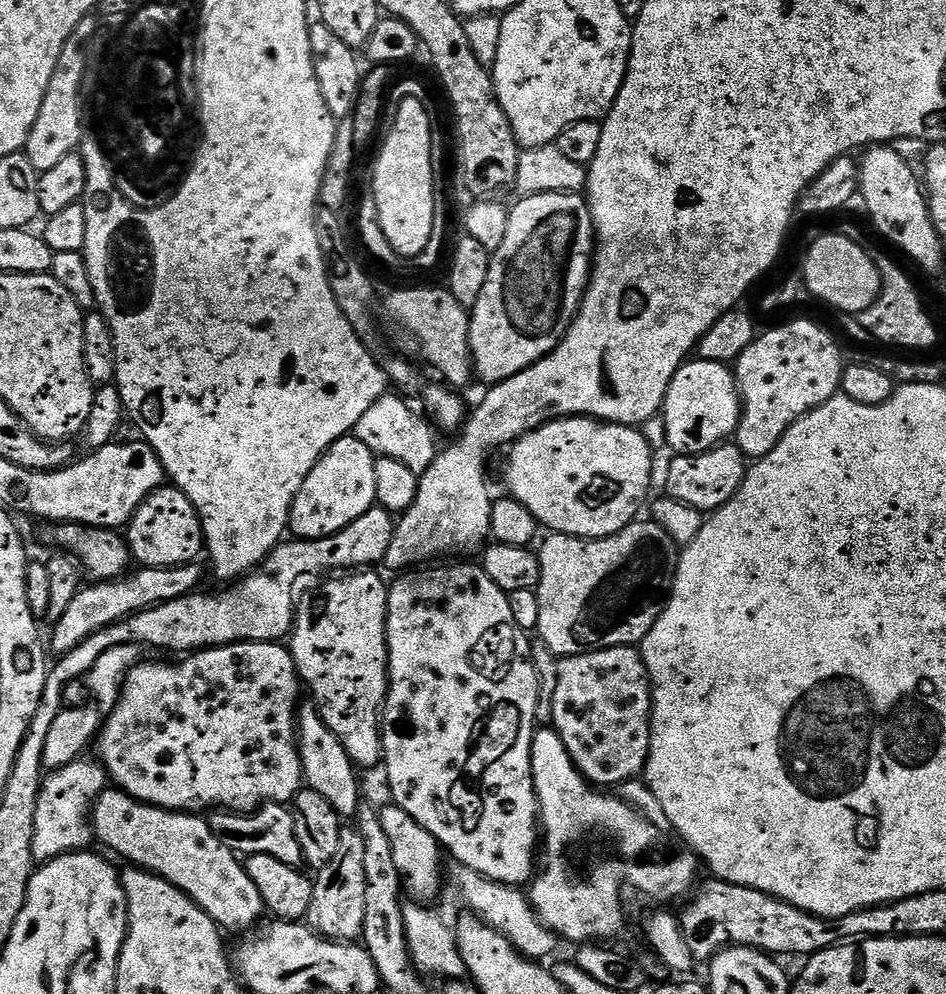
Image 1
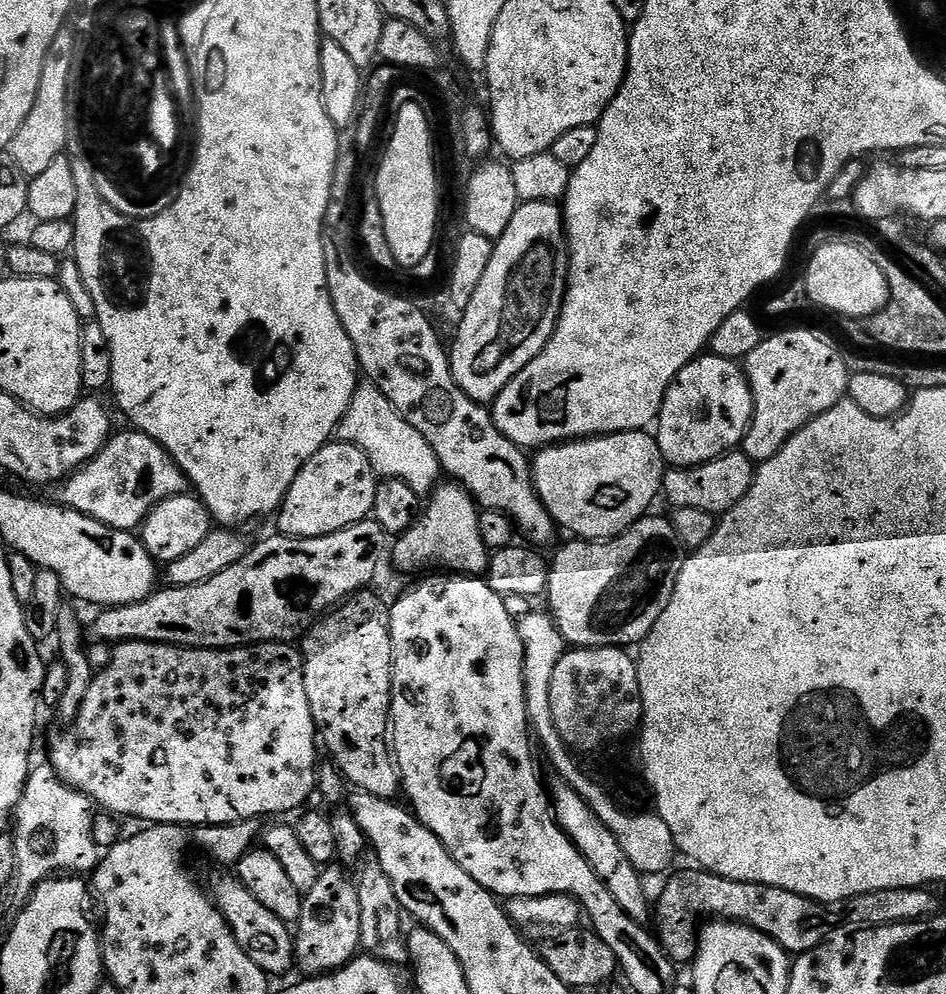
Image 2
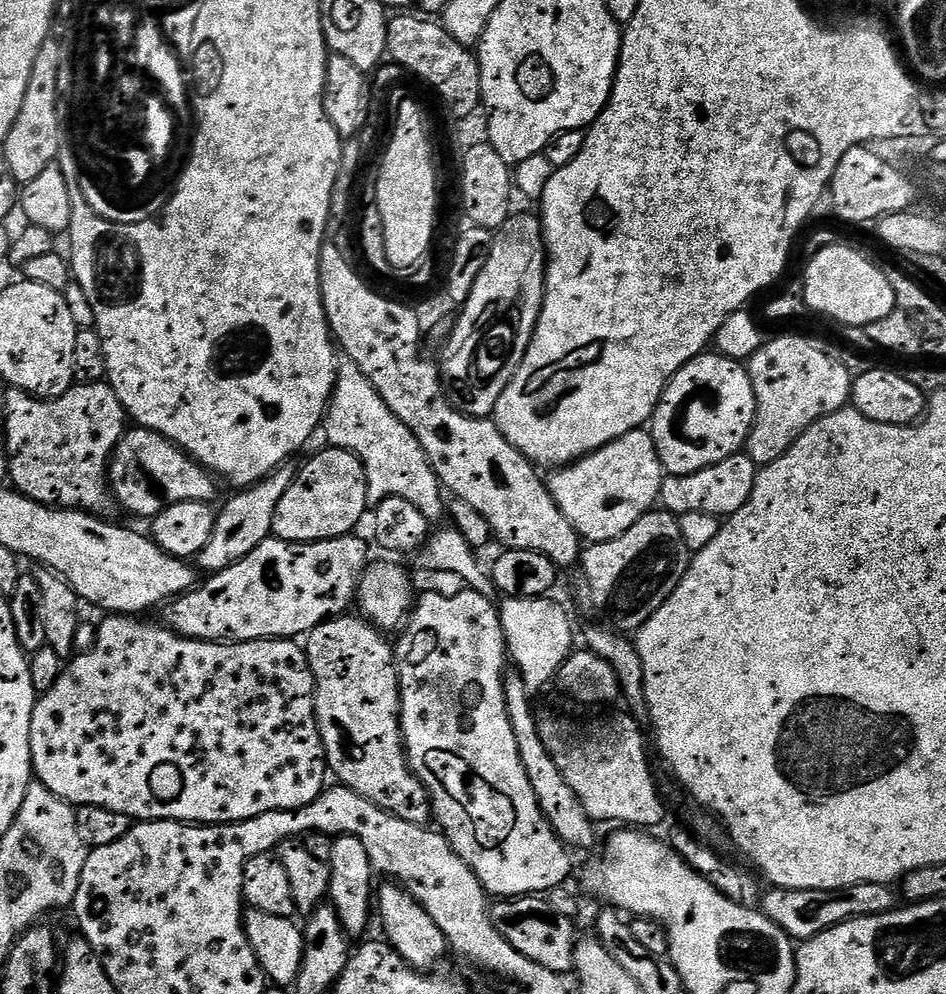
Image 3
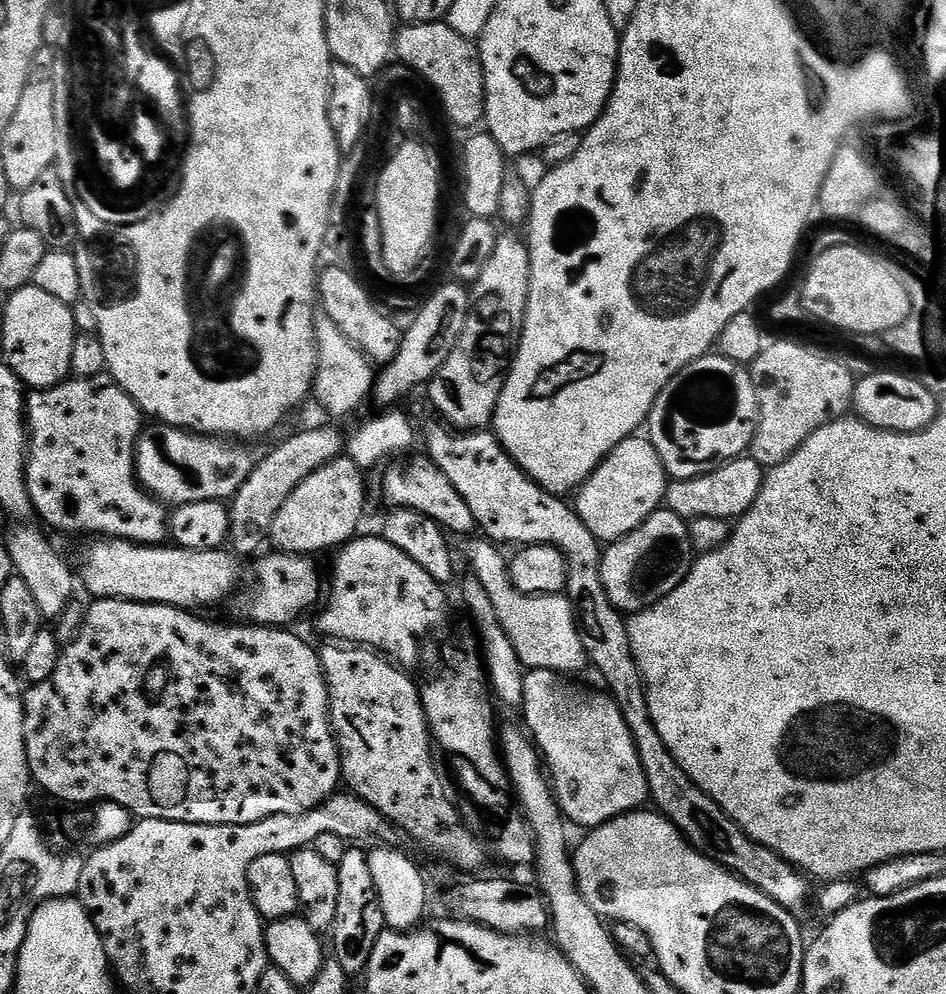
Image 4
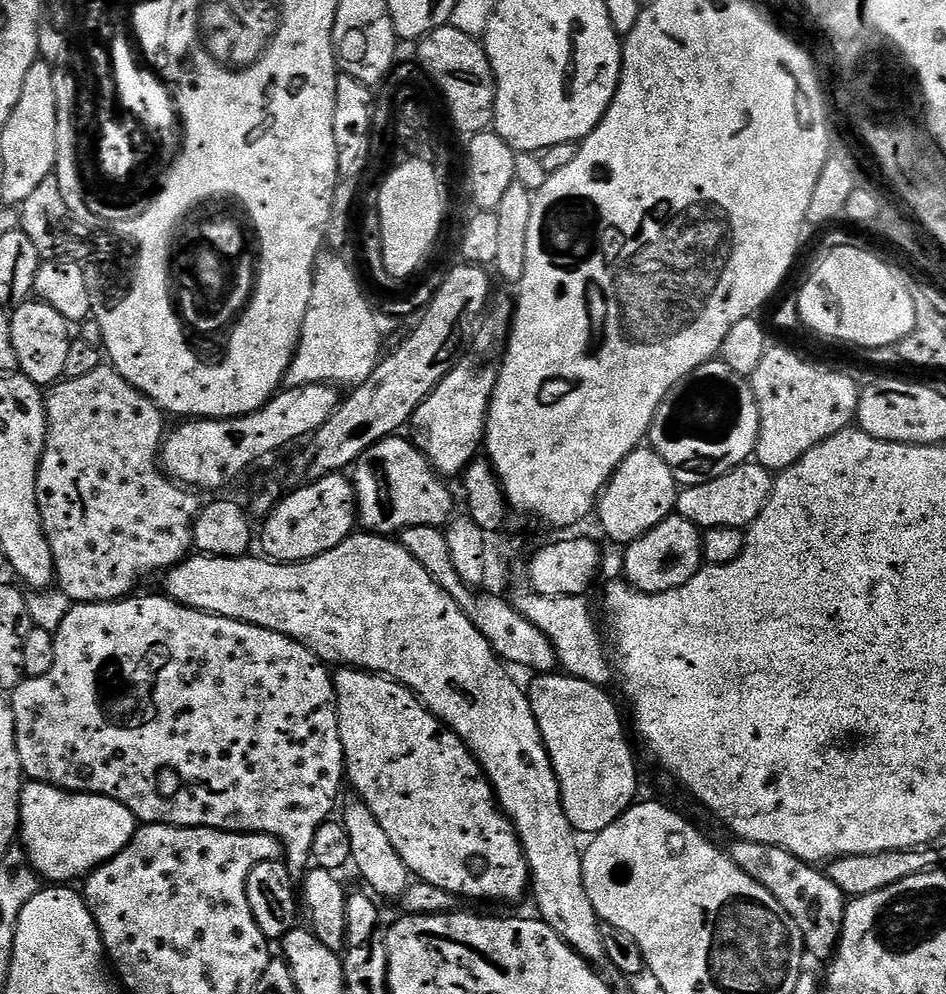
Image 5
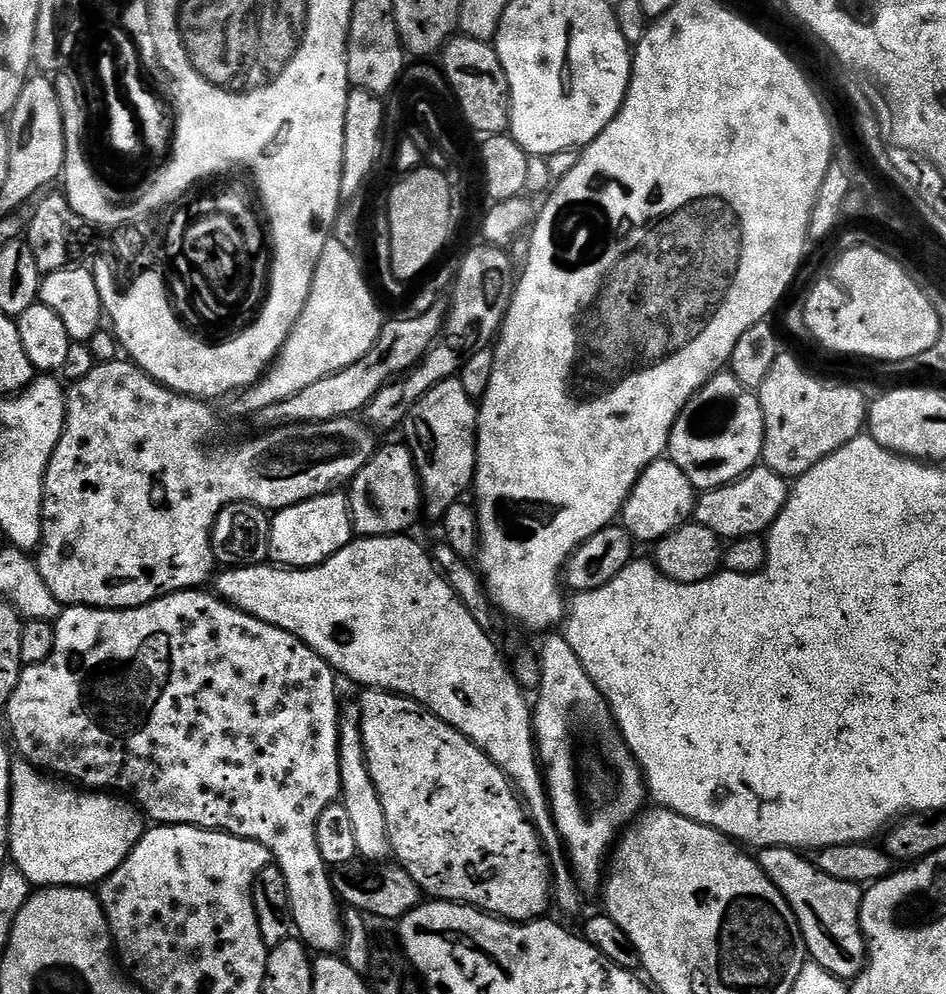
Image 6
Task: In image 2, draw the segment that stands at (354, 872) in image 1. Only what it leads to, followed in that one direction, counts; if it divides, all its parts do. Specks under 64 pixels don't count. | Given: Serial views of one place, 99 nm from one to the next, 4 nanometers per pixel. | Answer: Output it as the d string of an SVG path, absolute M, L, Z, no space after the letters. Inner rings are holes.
M333 862L321 867L318 882L314 882L309 892L303 893L302 914L294 925L294 964L304 971L305 977L322 976L345 968L351 960L356 959L361 951L361 907L358 904L357 881L348 877L349 869Z

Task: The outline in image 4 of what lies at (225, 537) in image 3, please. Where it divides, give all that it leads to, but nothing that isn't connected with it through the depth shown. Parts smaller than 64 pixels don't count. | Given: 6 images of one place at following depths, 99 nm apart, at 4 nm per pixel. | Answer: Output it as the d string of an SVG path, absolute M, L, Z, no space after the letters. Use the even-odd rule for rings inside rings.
M325 426L313 432L303 430L297 432L297 436L284 441L265 460L263 457L257 463L256 469L252 471L250 478L242 486L242 490L238 490L238 494L230 502L234 529L230 544L241 557L248 556L251 552L261 551L259 550L260 543L263 540L265 543L269 539L274 518L278 510L282 510L282 502L286 502L286 498L294 494L298 485L306 482L306 478L310 478L320 468L325 468L332 460L341 459L345 451L346 440L340 437L338 429L331 428L331 426Z

